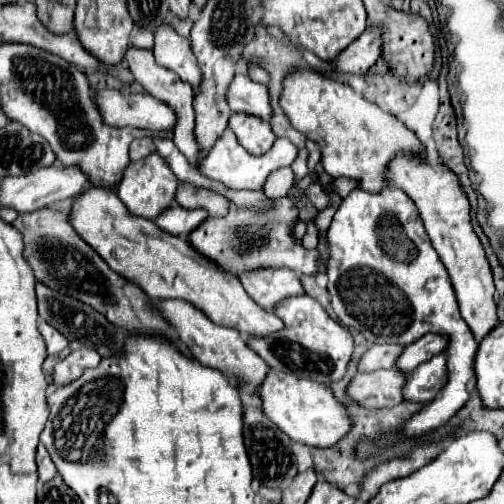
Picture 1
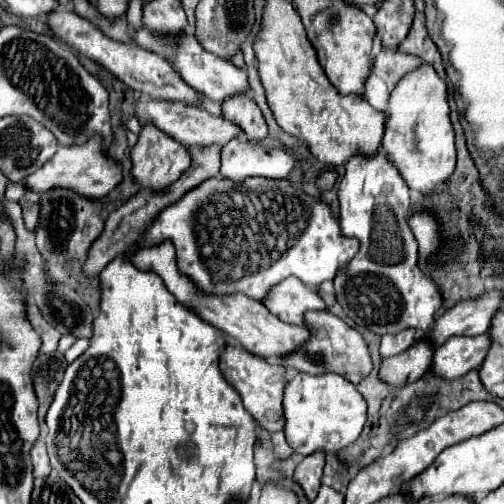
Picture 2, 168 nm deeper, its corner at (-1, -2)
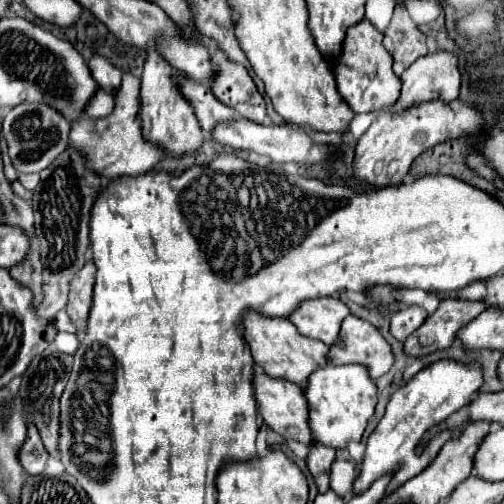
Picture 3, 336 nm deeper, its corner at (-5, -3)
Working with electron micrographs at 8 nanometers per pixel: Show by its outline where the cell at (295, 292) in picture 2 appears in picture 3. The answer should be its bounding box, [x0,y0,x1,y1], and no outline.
[289,297,351,347]

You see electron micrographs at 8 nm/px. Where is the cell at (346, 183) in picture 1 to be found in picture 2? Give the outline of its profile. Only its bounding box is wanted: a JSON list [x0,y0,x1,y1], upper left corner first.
[383,64,455,196]

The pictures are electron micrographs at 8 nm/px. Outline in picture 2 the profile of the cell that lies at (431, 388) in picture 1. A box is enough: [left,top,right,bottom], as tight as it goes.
[431,336,489,380]

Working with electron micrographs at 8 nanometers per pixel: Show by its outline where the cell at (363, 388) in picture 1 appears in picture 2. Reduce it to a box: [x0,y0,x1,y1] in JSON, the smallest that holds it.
[379,342,433,386]

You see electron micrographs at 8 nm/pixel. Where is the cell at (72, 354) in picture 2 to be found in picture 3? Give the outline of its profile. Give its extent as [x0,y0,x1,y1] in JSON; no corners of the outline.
[55,333,79,353]

